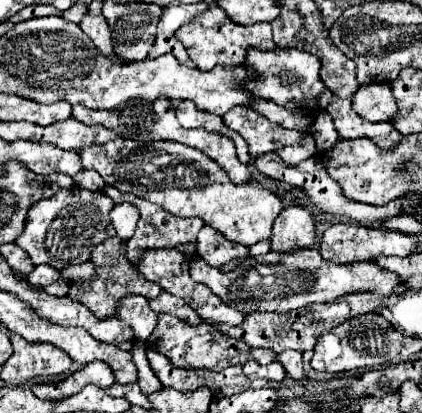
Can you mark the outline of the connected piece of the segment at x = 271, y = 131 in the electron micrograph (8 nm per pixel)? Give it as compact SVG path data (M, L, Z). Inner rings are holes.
M235 107L235 109L231 109L231 111L227 111L227 113L223 115L223 123L225 123L229 129L237 131L239 135L243 135L243 139L245 139L247 145L249 145L249 155L251 155L253 159L257 159L257 157L263 155L263 153L273 151L273 153L277 153L283 161L287 161L287 163L291 163L291 165L297 165L297 163L301 163L303 159L309 159L309 157L313 157L313 155L317 153L315 139L313 139L311 133L307 133L307 131L293 131L293 129L285 129L285 127L281 127L281 125L275 125L275 123L271 123L267 117L263 117L261 113L257 113L257 111L253 111L253 109Z

